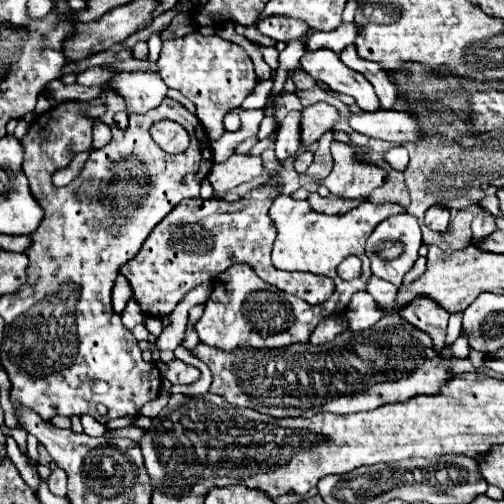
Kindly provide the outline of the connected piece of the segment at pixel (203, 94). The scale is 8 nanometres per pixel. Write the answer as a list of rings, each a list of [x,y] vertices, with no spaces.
[[[190,33],[186,37],[164,43],[158,69],[168,87],[178,89],[196,105],[196,117],[204,125],[210,141],[216,141],[226,133],[222,123],[224,115],[230,109],[242,105],[242,101],[254,91],[258,83],[254,63],[248,53],[240,45],[224,41],[218,35],[204,37],[200,33]]]

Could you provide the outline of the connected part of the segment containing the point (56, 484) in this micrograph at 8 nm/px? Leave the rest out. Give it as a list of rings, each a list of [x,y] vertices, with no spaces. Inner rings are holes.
[[[54,467],[52,475],[48,477],[48,487],[56,495],[66,495],[66,471],[60,467]]]

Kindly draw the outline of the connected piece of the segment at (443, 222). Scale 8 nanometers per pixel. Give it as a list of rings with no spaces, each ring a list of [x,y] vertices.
[[[430,207],[426,211],[426,225],[432,229],[432,231],[446,231],[448,227],[448,219],[450,219],[450,213],[448,209],[442,209],[442,207]]]

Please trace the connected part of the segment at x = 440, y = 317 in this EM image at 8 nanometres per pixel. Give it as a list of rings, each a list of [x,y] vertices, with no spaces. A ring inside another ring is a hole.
[[[420,295],[418,299],[414,299],[414,303],[408,303],[400,311],[400,315],[406,321],[410,321],[414,327],[418,327],[420,331],[426,331],[434,339],[436,351],[440,351],[444,347],[446,325],[448,325],[450,313],[444,307],[438,307],[436,301]]]

